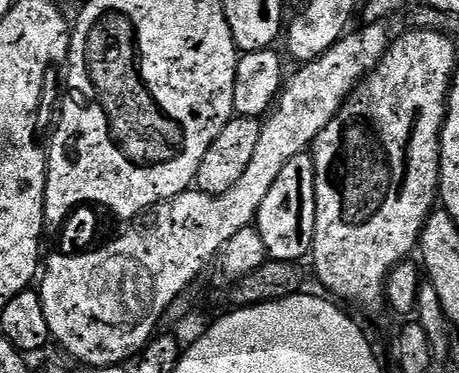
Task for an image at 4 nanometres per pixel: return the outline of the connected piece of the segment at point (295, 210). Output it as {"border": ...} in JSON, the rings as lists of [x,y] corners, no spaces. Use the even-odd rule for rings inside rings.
{"border":[[[311,155],[290,158],[278,174],[278,182],[270,186],[270,194],[262,201],[254,227],[260,232],[267,255],[274,260],[300,262],[311,253],[316,225],[316,175]]]}

